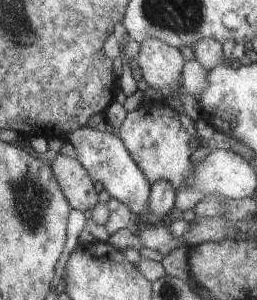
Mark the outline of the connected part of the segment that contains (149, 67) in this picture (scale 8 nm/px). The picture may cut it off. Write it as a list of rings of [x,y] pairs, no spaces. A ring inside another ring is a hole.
[[[147,38],[139,45],[137,62],[142,71],[142,79],[147,85],[163,95],[170,91],[177,94],[177,80],[181,77],[184,64],[179,48]]]

